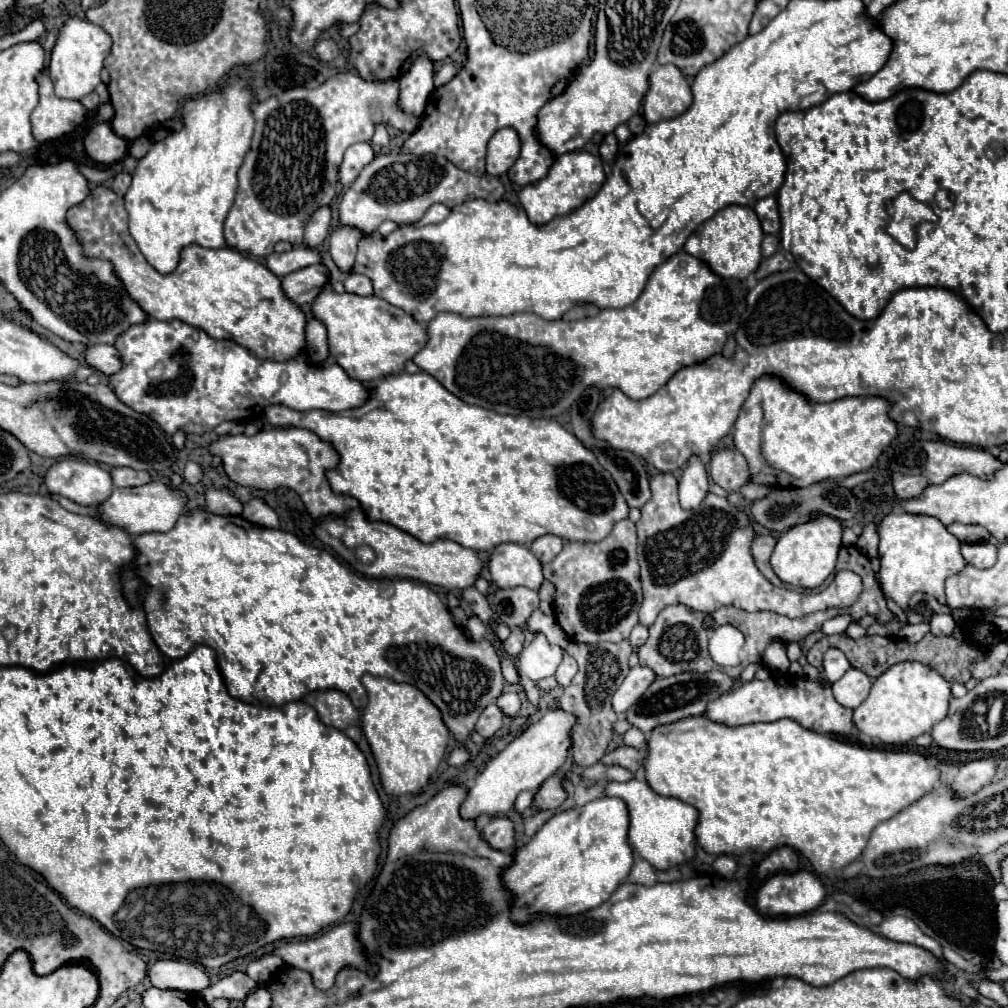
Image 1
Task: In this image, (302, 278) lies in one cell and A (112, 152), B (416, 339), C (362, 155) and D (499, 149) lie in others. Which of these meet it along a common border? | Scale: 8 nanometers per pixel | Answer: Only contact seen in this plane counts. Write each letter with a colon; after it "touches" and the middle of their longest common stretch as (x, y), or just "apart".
A: apart
B: touches (319, 293)
C: apart
D: apart

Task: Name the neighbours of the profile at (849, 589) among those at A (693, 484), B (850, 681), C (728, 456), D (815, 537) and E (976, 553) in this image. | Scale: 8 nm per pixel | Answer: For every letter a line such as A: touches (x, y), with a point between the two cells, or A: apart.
A: touches (679, 500)
B: apart
C: touches (735, 504)
D: touches (798, 589)
E: apart

